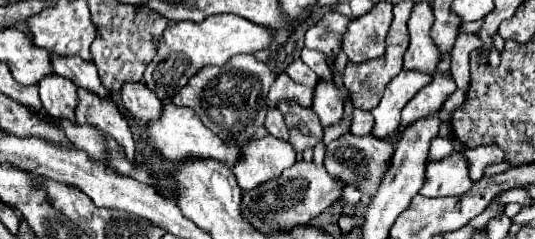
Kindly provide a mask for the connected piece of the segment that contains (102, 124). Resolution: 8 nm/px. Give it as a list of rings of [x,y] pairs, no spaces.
[[[78,88],[76,122],[94,124],[124,148],[128,160],[134,160],[134,138],[130,126],[116,108],[116,104],[112,102],[112,98],[96,98],[96,94],[88,94],[88,90]]]

